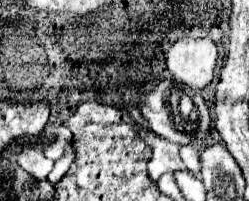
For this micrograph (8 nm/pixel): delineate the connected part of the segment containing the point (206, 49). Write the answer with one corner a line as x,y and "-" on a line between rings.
179,38
167,52
167,68
175,80
203,90
213,80
217,48
211,38

